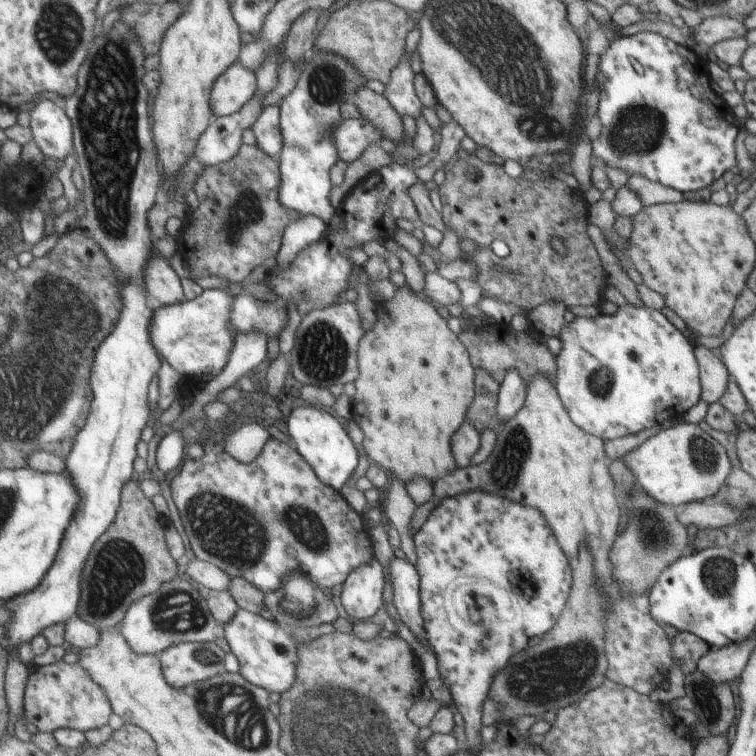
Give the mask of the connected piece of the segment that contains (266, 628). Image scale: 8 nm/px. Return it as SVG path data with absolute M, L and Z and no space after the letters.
M238 608L235 616L229 622L218 627L218 632L229 645L231 654L239 661L238 674L246 682L267 693L274 692L279 695L293 686L295 680L298 679L297 644L293 644L293 640L289 638L287 632L277 628L277 623L273 624L273 622L261 618L260 615Z

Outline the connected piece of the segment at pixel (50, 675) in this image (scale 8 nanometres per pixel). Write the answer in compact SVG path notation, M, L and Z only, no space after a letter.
M62 659L54 664L35 667L23 683L23 692L28 722L42 732L54 734L60 729L81 732L99 729L109 724L114 713L107 692L89 676L87 670L79 663L69 664Z

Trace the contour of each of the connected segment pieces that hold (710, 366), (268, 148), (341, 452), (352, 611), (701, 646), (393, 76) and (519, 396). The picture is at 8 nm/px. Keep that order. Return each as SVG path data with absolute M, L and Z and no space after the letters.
M695 346L695 358L698 360L702 380L702 398L707 403L718 403L726 392L728 374L725 365L716 358L711 350L704 346Z
M278 105L264 107L255 118L251 130L255 135L256 147L271 159L278 159L283 146L281 111Z
M303 404L292 410L287 420L280 425L295 446L296 452L301 453L307 464L311 466L318 480L329 488L341 489L343 482L357 466L355 446L351 444L341 422L324 410L319 410L319 407Z
M371 558L367 564L351 570L350 575L346 576L339 602L349 616L359 621L369 621L381 606L381 590L381 566L375 558Z
M689 632L675 634L674 647L671 648L671 658L681 673L688 674L696 668L696 663L701 656L709 652L710 647L697 636Z
M402 56L398 66L389 74L382 95L391 104L391 108L399 114L399 118L409 115L416 120L421 116L421 112L419 112L419 99L411 82L414 81L409 60Z
M515 368L507 370L503 380L498 384L498 398L495 412L501 422L507 422L521 406L525 399L526 390L521 382L521 376Z

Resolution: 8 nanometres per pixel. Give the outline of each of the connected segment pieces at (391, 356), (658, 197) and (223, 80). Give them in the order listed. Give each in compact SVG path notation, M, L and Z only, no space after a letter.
M404 283L394 291L394 296L391 300L379 300L375 303L375 316L377 321L373 328L370 328L363 334L363 339L359 340L358 350L358 366L359 377L354 381L355 395L352 400L352 420L359 426L361 432L363 432L363 442L361 447L363 452L368 458L368 461L372 461L377 464L381 469L388 471L388 475L395 476L401 486L407 486L407 482L411 480L421 480L425 478L429 482L430 486L433 486L435 480L439 480L443 474L449 474L453 470L457 470L459 466L455 466L455 460L451 456L451 436L455 434L465 421L465 412L467 412L467 406L473 400L473 368L467 360L466 348L463 348L462 342L458 340L458 337L449 332L445 320L437 314L437 310L423 298L419 298L417 293L413 293L408 285Z
M639 174L631 175L625 188L629 188L631 192L637 194L642 207L649 207L660 203L677 203L683 201L683 194L669 188L669 186L661 186L655 182L649 182L647 178L639 176Z
M233 64L220 75L211 86L211 114L214 117L229 116L243 108L243 104L253 96L256 78L253 72L245 70L241 64Z

